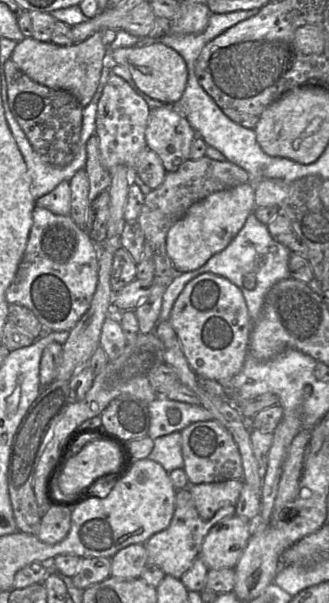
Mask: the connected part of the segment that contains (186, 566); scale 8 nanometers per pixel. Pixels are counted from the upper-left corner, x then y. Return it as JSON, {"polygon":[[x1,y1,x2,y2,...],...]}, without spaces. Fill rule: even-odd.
{"polygon":[[189,488,177,490,175,498,175,511,169,526,152,535,144,544,148,563,158,566,165,575,171,575,181,579,183,574,190,569,193,562,198,558,203,541,211,528,223,519,236,515,234,505,226,505,220,508,215,515,208,519,202,519,194,504,194,500]]}

